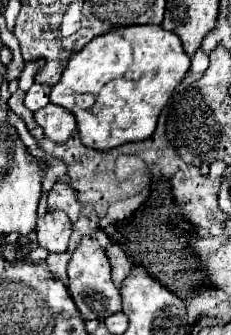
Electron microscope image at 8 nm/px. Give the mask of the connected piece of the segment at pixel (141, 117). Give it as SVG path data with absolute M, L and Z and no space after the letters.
M129 25L111 29L111 33L103 33L89 41L83 49L71 53L71 61L67 63L63 77L51 89L51 103L69 109L75 115L77 131L87 147L105 151L129 141L143 141L153 135L161 109L185 77L189 65L189 55L183 51L179 37L159 25Z

